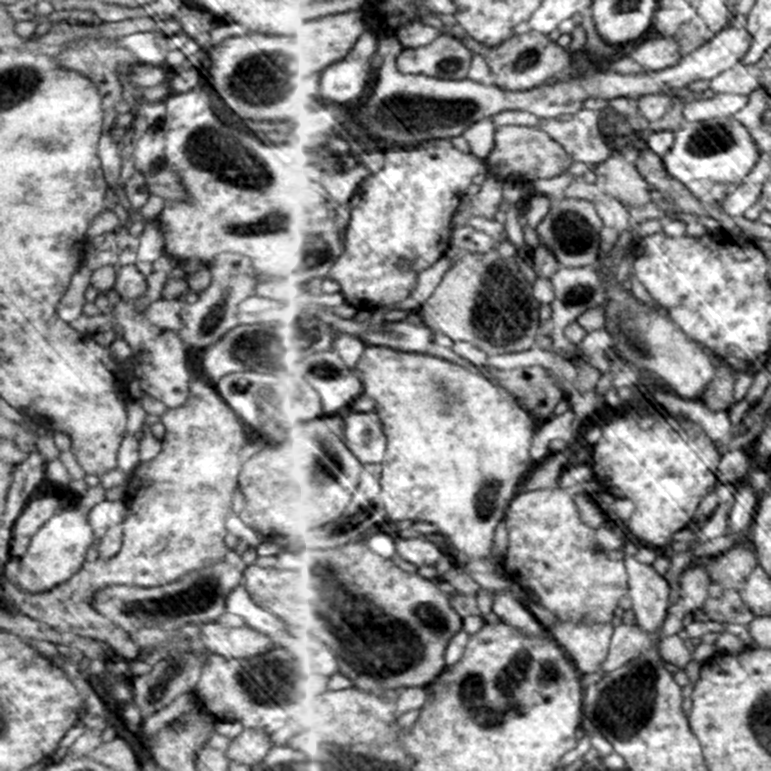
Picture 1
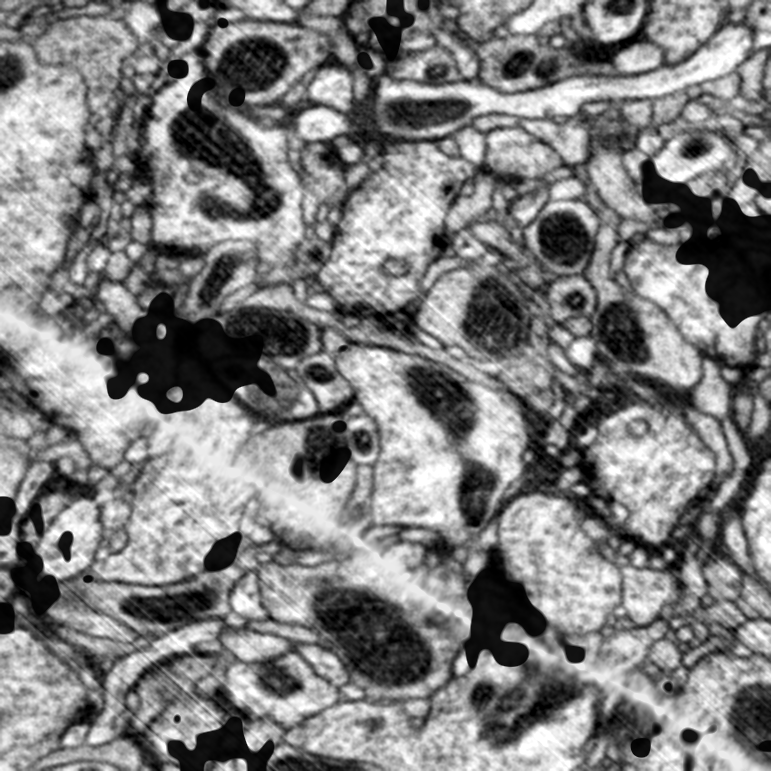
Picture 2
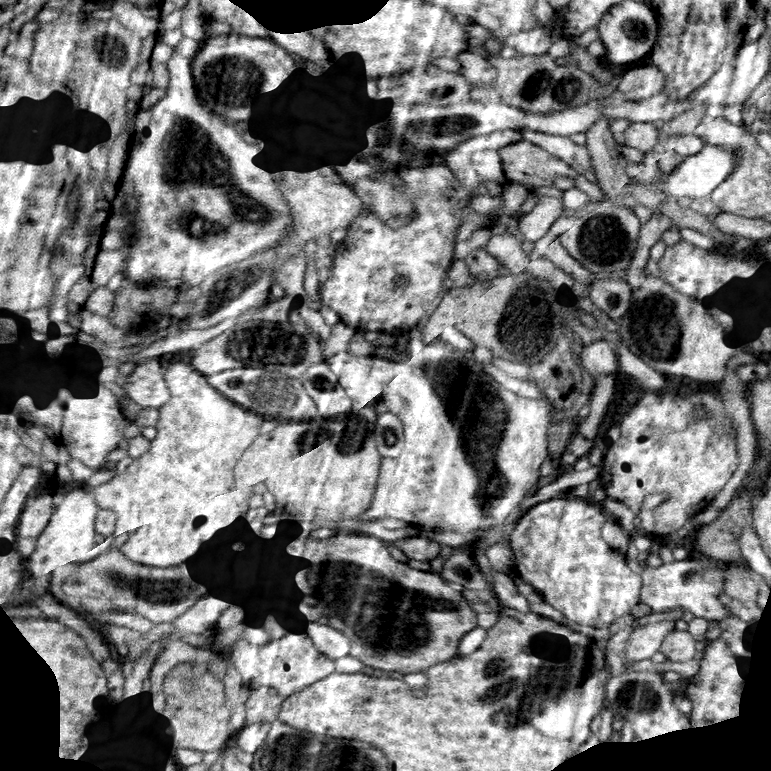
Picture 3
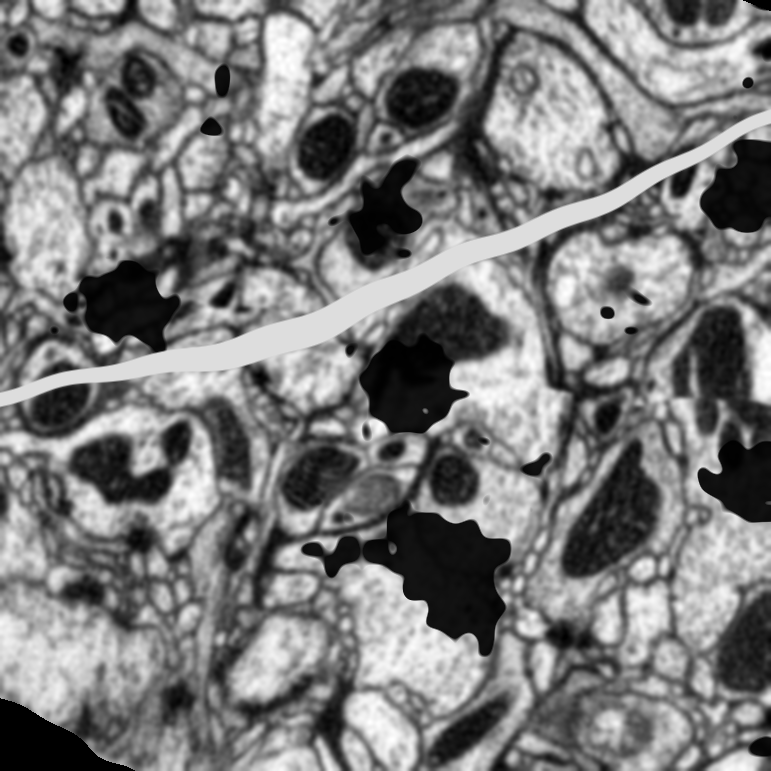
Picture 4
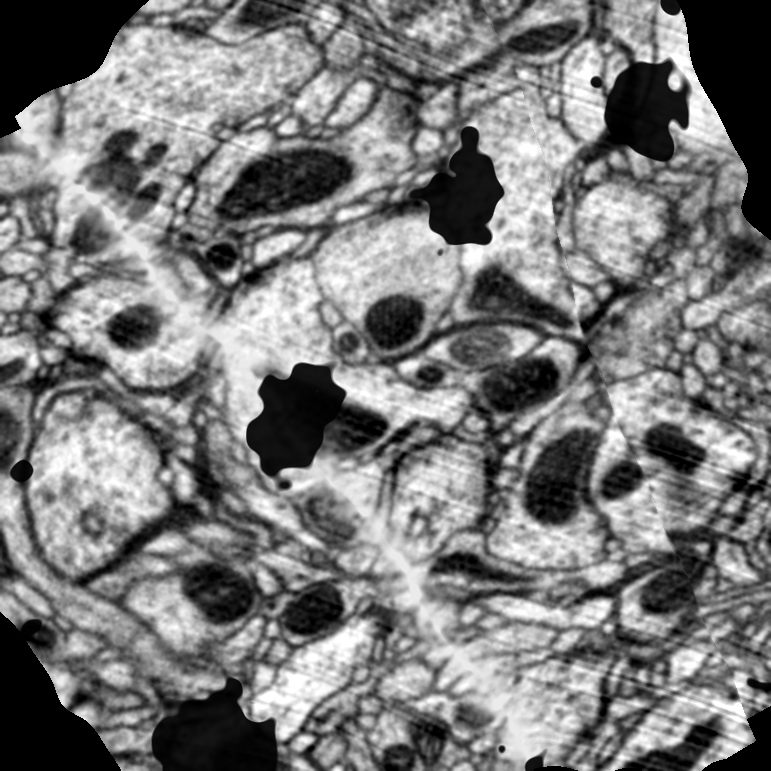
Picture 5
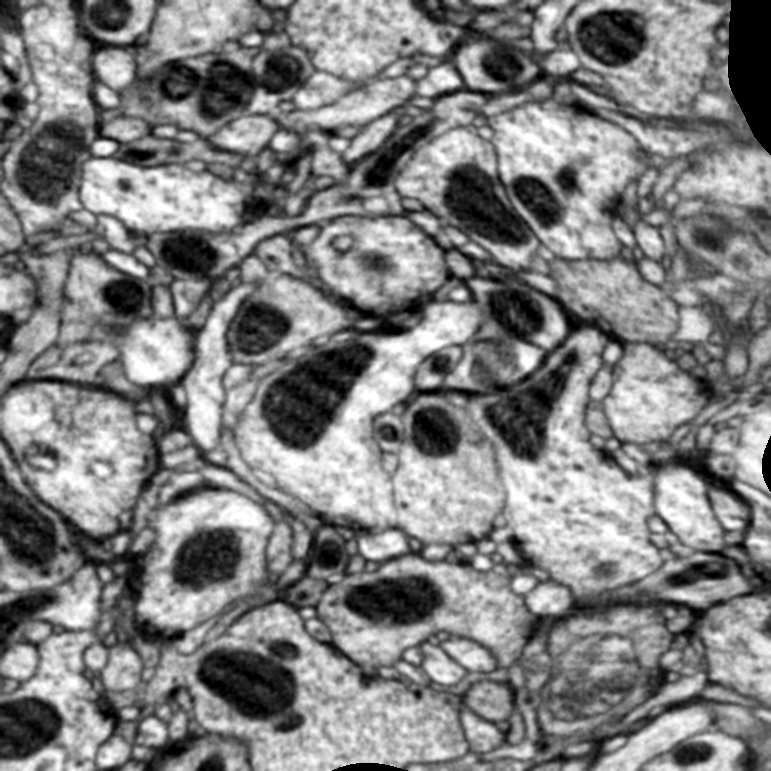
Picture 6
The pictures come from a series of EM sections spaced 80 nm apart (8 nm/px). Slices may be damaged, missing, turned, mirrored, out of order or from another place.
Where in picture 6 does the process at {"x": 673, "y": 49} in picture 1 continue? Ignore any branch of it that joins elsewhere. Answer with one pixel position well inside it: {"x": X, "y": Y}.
{"x": 112, "y": 68}

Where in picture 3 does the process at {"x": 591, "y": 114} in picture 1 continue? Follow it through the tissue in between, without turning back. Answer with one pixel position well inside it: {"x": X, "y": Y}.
{"x": 577, "y": 155}

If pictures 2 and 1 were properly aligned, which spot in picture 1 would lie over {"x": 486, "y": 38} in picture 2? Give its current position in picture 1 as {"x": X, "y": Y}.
{"x": 495, "y": 35}

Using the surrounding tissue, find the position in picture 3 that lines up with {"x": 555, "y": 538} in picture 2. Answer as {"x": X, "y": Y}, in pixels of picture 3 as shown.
{"x": 571, "y": 541}

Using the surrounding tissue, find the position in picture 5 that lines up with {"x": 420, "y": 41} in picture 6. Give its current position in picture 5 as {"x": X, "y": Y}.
{"x": 595, "y": 655}

